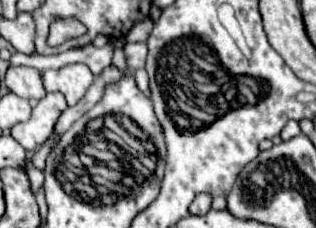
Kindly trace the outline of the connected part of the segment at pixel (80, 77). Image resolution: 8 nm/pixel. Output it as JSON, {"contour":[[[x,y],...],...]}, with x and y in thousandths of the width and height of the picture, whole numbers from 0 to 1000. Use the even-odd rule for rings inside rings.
{"contour":[[[218,281],[187,307],[142,307],[136,377],[149,404],[193,404],[212,430],[212,465],[237,465],[294,368],[294,342],[269,281]]]}

